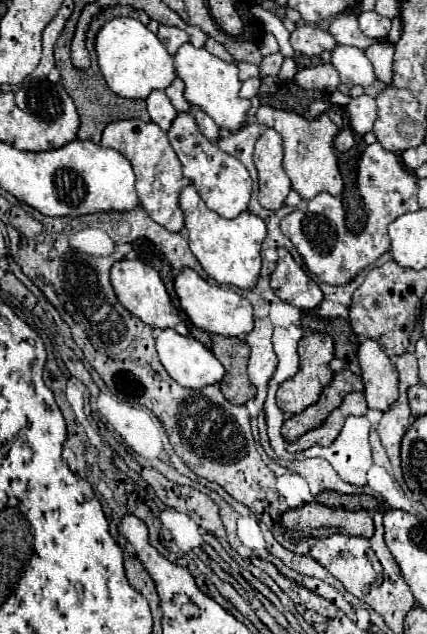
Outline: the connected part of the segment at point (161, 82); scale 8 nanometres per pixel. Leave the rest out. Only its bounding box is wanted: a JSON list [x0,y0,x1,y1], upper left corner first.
[95,18,175,100]

